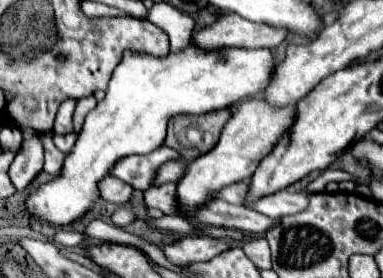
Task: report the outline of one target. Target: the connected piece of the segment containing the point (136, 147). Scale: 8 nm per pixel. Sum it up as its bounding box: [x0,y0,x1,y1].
[25,43,273,227]

